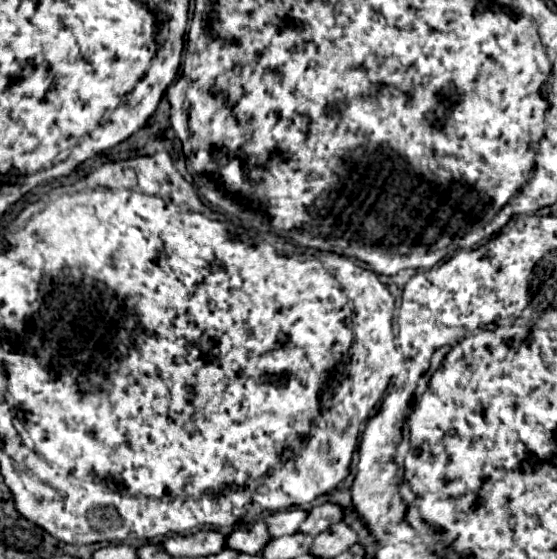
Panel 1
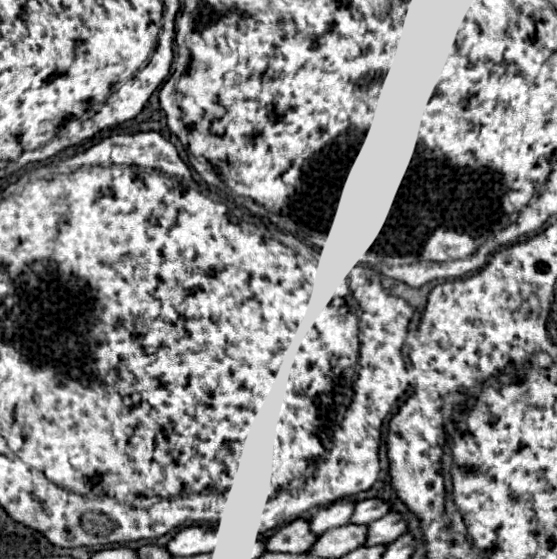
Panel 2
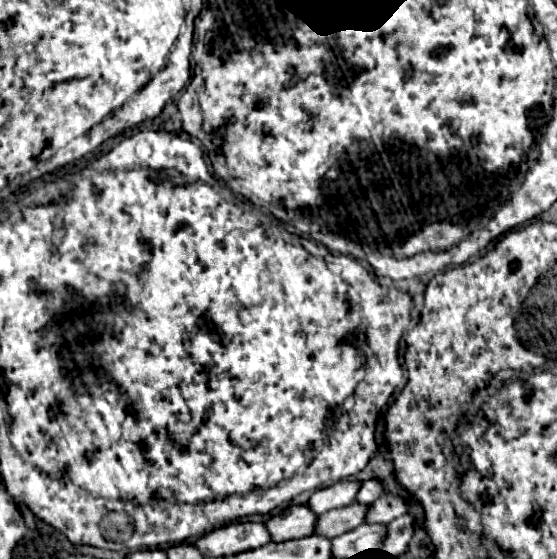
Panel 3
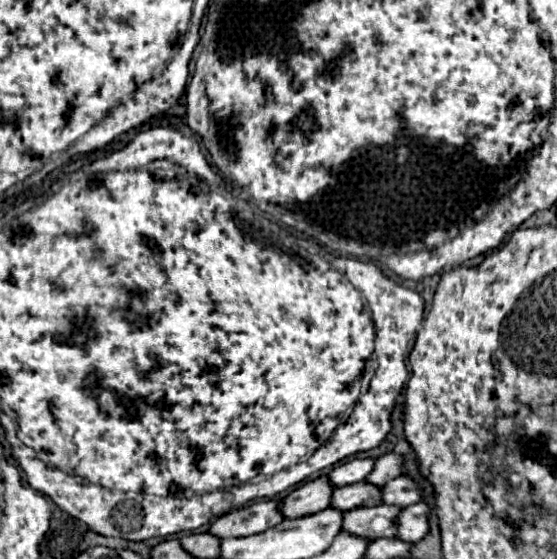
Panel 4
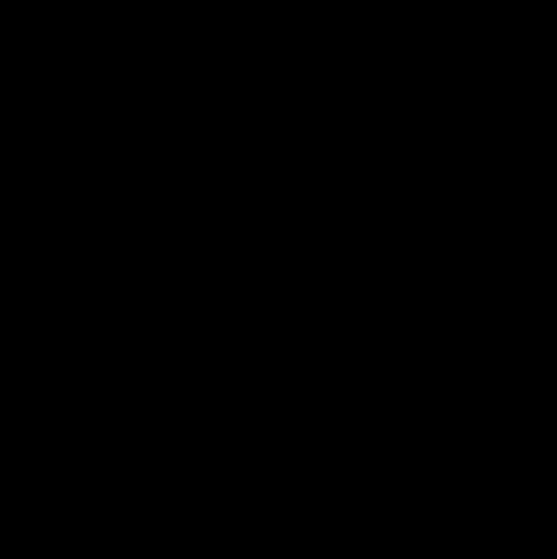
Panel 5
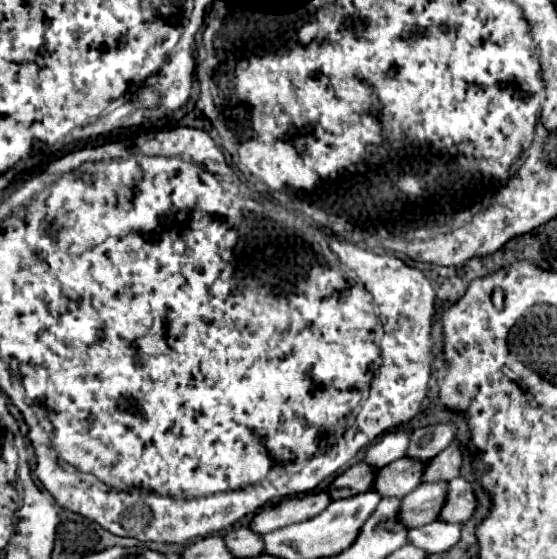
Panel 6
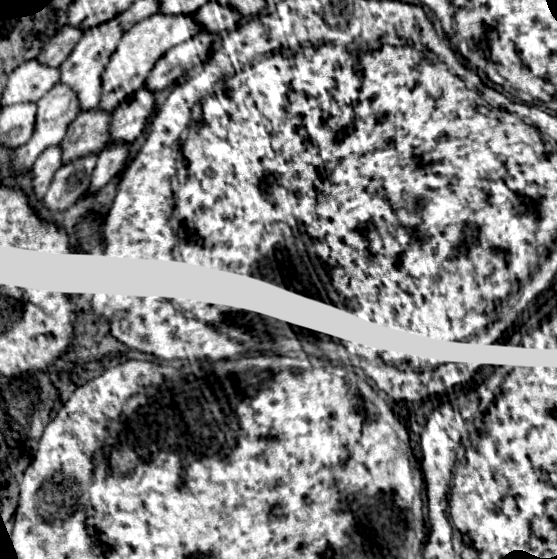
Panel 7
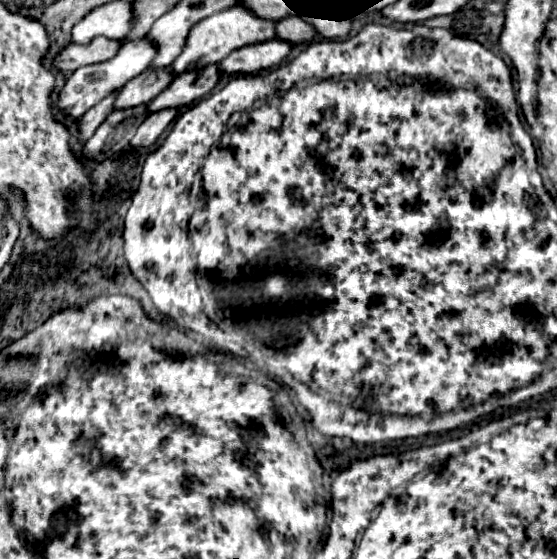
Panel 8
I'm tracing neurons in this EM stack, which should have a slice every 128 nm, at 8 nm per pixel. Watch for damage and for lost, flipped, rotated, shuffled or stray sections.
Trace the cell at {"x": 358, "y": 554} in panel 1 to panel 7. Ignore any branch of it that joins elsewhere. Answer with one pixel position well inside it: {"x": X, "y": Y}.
{"x": 16, "y": 123}

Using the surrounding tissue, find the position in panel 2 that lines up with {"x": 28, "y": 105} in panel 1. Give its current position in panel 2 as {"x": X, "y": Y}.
{"x": 17, "y": 98}

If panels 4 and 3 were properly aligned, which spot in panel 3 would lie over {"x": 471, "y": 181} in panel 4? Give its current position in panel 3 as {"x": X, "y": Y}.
{"x": 467, "y": 186}

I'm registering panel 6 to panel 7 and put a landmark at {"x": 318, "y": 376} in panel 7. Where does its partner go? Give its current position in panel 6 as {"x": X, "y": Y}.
{"x": 281, "y": 174}

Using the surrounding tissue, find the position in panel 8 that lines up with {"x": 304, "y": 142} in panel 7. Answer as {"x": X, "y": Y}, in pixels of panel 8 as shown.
{"x": 353, "y": 169}

